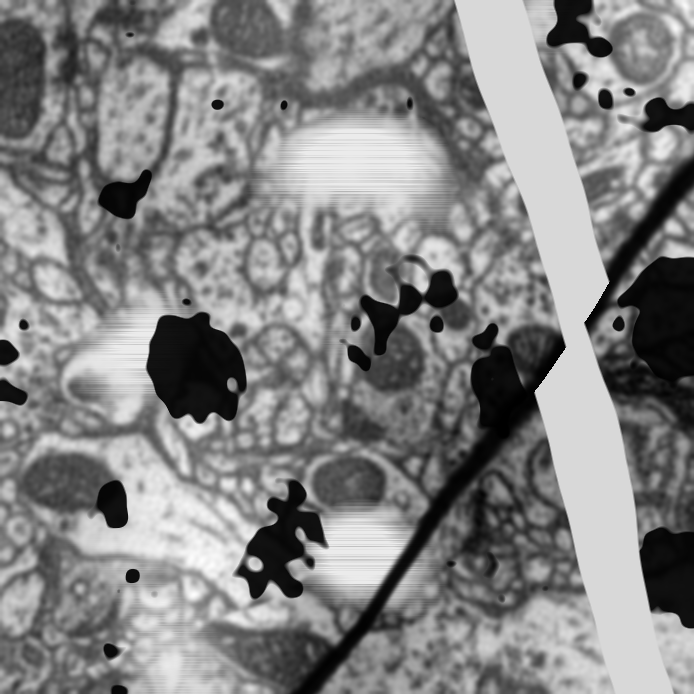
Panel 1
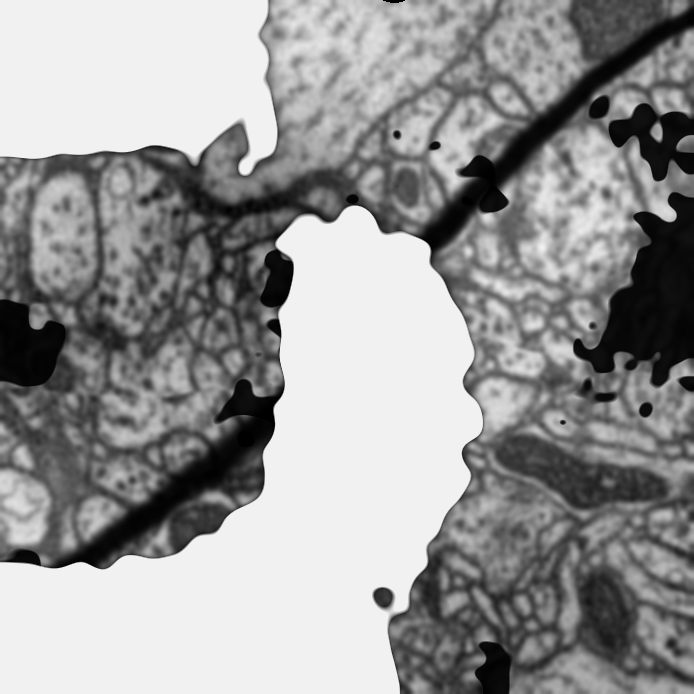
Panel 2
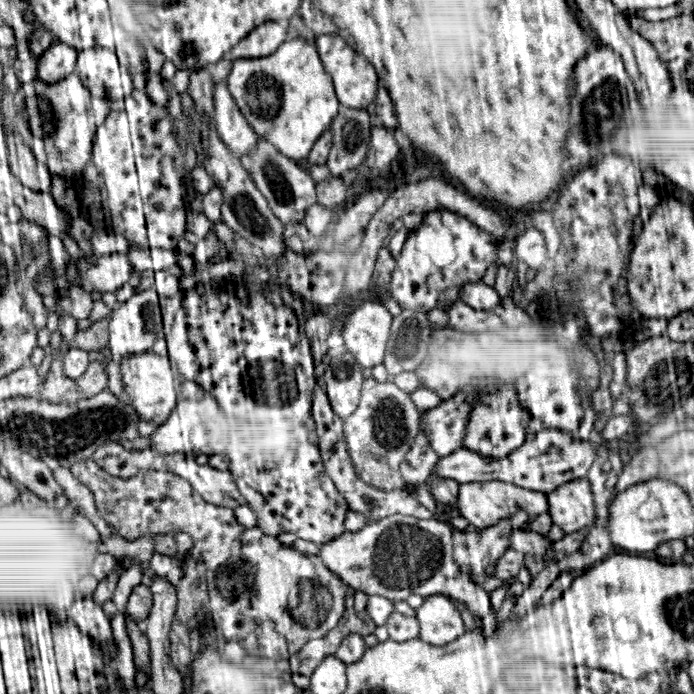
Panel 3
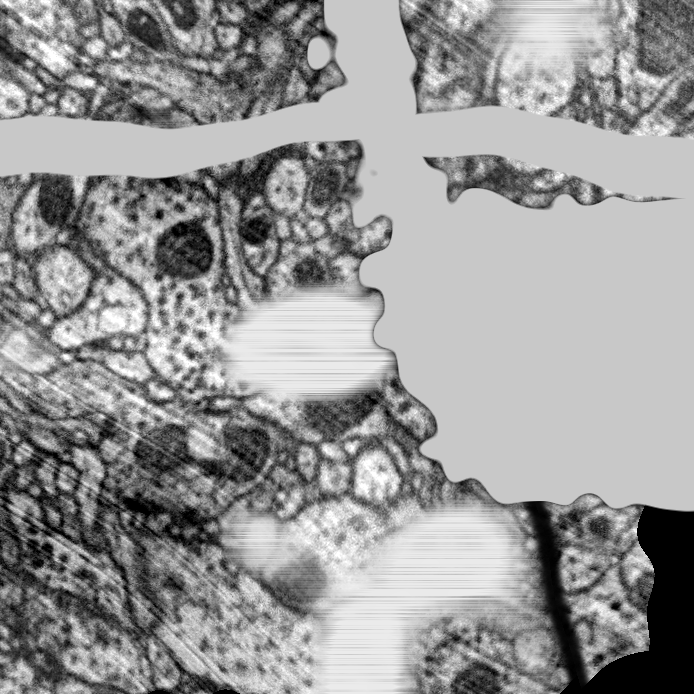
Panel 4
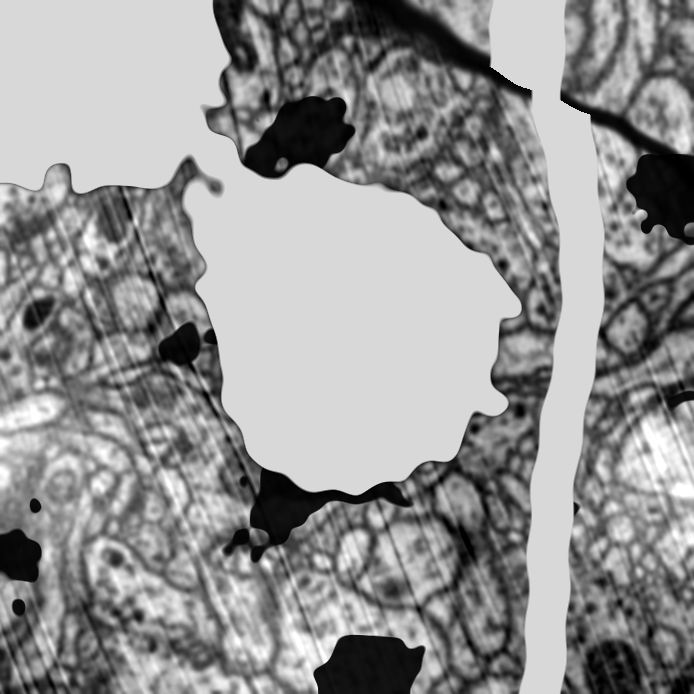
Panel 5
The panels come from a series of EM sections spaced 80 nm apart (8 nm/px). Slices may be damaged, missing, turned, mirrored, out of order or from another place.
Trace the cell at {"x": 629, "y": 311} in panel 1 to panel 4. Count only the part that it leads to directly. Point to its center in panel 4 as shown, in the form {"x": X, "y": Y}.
{"x": 112, "y": 309}

